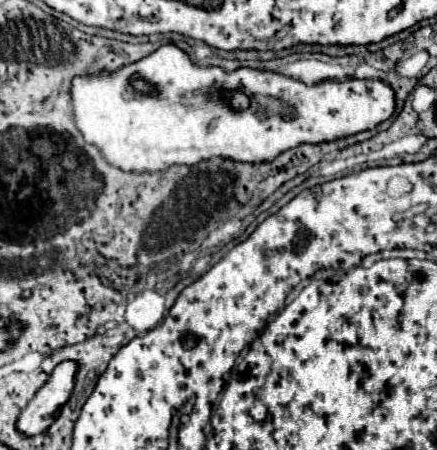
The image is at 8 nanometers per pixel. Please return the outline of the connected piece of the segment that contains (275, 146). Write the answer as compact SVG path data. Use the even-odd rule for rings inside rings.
M164 44L146 58L126 64L118 70L100 70L96 74L84 74L72 78L70 88L72 98L72 118L76 128L82 132L84 140L98 146L102 156L110 166L120 168L122 172L164 172L174 164L194 166L210 158L230 158L234 162L262 164L272 162L282 152L292 150L300 144L322 144L334 142L364 130L376 128L380 122L390 118L396 110L394 90L380 80L358 80L348 78L344 82L322 82L322 84L304 84L290 76L282 76L272 70L254 70L254 68L236 68L226 74L216 66L196 66L190 56L174 44ZM140 72L146 80L158 86L160 96L150 98L134 92L128 84L130 74ZM216 90L244 90L252 98L252 106L242 112L232 112L226 102L214 94ZM290 104L296 110L296 116L284 118L280 110Z

